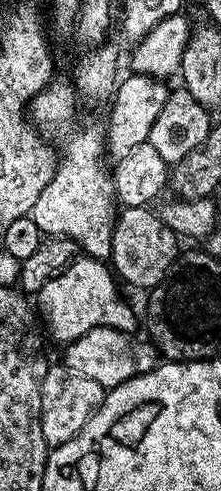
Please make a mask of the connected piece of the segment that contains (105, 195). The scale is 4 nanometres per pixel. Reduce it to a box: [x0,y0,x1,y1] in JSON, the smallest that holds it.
[29,74,120,261]

